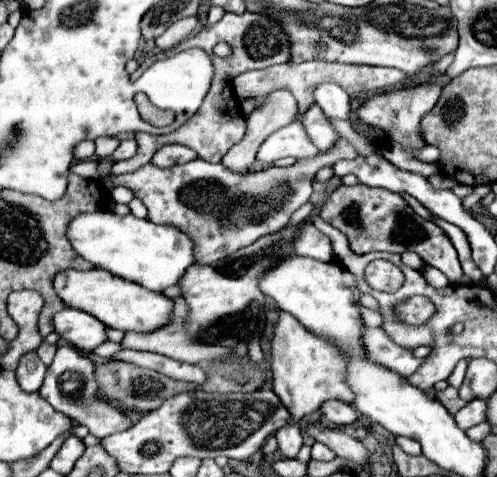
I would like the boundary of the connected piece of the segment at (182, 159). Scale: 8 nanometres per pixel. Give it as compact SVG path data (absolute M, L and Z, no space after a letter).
M165 144L161 146L155 156L153 156L153 164L161 166L161 168L169 168L169 166L177 166L177 164L185 164L189 160L197 158L197 154L193 150L189 150L187 146L181 144Z

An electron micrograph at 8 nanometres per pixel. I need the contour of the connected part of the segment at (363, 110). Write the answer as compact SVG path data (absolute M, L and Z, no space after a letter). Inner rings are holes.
M421 84L417 88L383 92L363 102L363 106L357 110L357 118L385 130L391 136L391 140L401 144L411 158L417 158L417 152L425 146L421 132L421 118L437 104L439 94L441 94L441 84Z

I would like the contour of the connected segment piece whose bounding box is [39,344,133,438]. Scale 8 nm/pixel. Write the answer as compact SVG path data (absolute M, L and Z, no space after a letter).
M61 344L57 354L55 354L55 360L53 364L47 368L47 374L45 374L45 382L43 386L39 388L39 394L53 406L57 408L59 412L65 412L71 420L75 420L77 424L83 424L89 428L89 432L93 436L99 436L99 438L105 438L109 434L115 434L115 432L123 432L127 430L133 422L131 418L117 410L115 406L111 406L109 402L105 400L99 400L97 398L97 382L93 378L93 372L95 372L95 366L89 358L85 358L79 350L75 350L73 346L69 344Z

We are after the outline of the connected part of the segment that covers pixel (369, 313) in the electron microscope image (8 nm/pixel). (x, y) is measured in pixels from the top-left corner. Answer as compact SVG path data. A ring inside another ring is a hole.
M361 306L361 308L359 308L359 312L364 323L369 327L380 327L383 322L383 319L378 312L367 307Z

